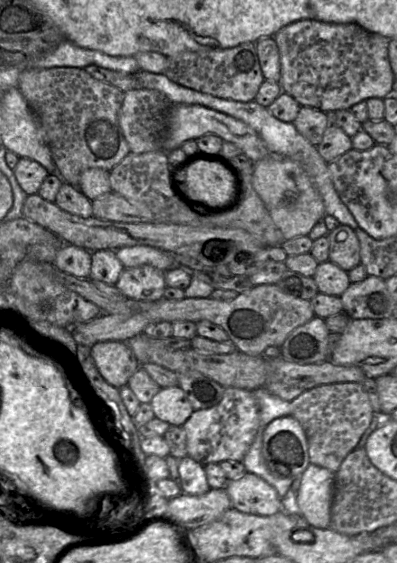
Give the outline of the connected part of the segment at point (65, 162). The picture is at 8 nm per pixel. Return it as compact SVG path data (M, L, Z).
M27 68L19 74L18 89L37 117L60 177L79 186L81 173L90 168L111 171L129 153L118 113L124 92L99 81L83 68Z

